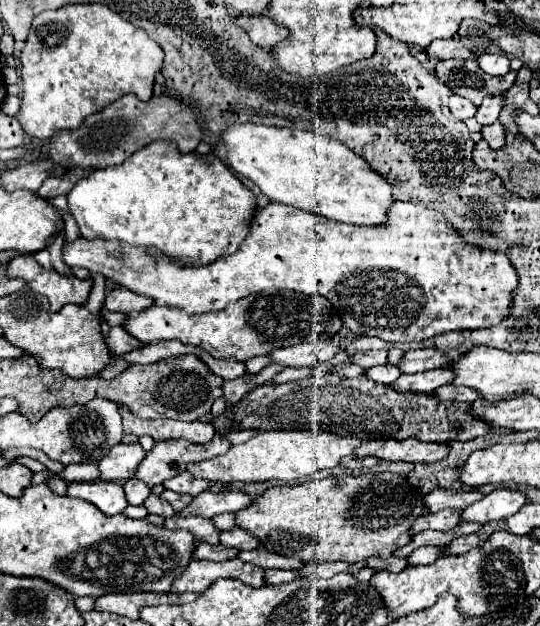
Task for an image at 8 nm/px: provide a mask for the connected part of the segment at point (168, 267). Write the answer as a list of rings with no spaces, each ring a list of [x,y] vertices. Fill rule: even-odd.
[[[395,201],[389,207],[387,223],[379,227],[359,227],[329,221],[317,213],[293,209],[289,205],[269,203],[249,221],[249,233],[231,255],[221,255],[205,267],[181,267],[171,263],[157,249],[135,249],[121,243],[87,241],[83,237],[65,241],[61,259],[67,267],[85,267],[105,279],[127,287],[133,293],[151,297],[157,305],[179,307],[189,315],[221,311],[241,297],[255,295],[263,289],[297,291],[305,295],[323,295],[329,299],[347,329],[353,335],[379,337],[383,341],[423,341],[447,331],[473,331],[497,325],[505,319],[511,305],[511,293],[517,287],[517,271],[503,253],[491,253],[465,243],[445,217],[421,203]],[[121,249],[121,259],[111,253]]]

